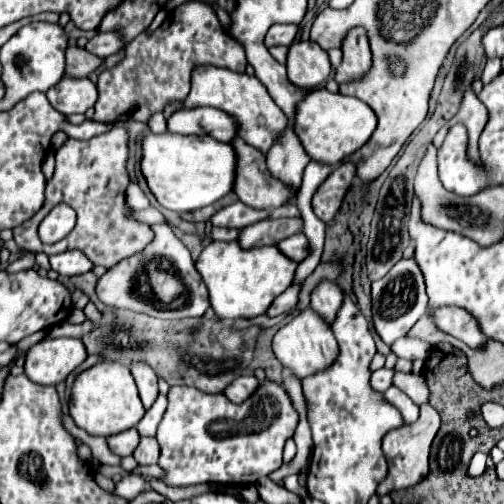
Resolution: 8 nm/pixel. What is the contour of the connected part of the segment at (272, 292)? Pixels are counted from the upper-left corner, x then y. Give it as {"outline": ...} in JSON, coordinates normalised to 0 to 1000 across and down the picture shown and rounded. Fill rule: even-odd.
{"outline":[[[417,480],[401,504],[389,516],[389,536],[401,548],[413,579],[417,579],[417,599],[437,635],[444,631],[504,631],[516,627],[532,615],[532,607],[544,599],[548,587],[556,587],[583,552],[587,540],[587,520],[567,512],[548,488],[528,488],[528,492],[504,492],[504,496],[480,496],[472,480]]]}

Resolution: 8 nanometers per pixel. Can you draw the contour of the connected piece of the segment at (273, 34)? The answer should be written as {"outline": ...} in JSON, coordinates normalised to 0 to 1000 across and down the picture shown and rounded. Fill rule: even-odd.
{"outline":[[[544,48],[528,67],[528,91],[548,91],[548,87],[575,91],[583,83],[587,67],[591,67],[587,48]]]}

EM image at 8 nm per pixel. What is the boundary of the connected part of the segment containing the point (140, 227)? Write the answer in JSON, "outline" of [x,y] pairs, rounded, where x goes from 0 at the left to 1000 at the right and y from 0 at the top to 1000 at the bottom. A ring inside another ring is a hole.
{"outline":[[[226,250],[218,262],[206,262],[198,270],[187,270],[179,278],[147,278],[135,274],[131,286],[111,298],[111,341],[103,357],[91,365],[91,401],[75,417],[67,433],[60,433],[52,444],[40,444],[28,452],[28,476],[44,496],[56,500],[91,500],[95,508],[119,504],[127,496],[163,496],[187,528],[226,528],[250,508],[266,508],[266,500],[290,492],[306,476],[306,460],[294,444],[278,444],[254,433],[254,405],[246,397],[246,381],[254,369],[254,345],[250,345],[250,313],[254,313],[254,262],[242,250]],[[131,401],[139,405],[151,425],[155,440],[147,456],[123,472],[111,484],[87,484],[75,472],[75,448],[87,437],[87,429],[115,405]]]}

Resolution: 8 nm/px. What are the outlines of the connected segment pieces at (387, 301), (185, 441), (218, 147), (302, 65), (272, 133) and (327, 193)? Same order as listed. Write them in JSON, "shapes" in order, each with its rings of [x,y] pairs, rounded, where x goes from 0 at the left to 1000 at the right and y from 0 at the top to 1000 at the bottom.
{"shapes":[[[[817,512],[794,516],[762,552],[738,560],[742,655],[770,687],[810,663],[810,655],[845,623],[845,607],[849,607],[849,587],[841,571],[841,552],[829,524]]],[[[520,758],[480,802],[456,798],[444,782],[405,782],[377,766],[341,766],[333,810],[313,841],[310,873],[321,889],[317,925],[329,933],[329,960],[508,960],[516,948],[560,925],[560,897],[591,845],[591,817],[560,762]]],[[[341,262],[286,266],[278,341],[294,361],[313,405],[361,421],[385,421],[417,409],[460,377],[468,306],[456,286],[440,286],[417,270],[353,270]]],[[[583,83],[571,95],[571,159],[595,175],[623,175],[655,151],[651,107],[623,83]]],[[[393,131],[381,143],[381,179],[369,190],[365,210],[369,214],[421,210],[440,222],[452,222],[464,234],[464,242],[472,242],[472,270],[488,286],[512,294],[524,306],[532,306],[544,278],[571,250],[563,222],[544,206],[544,198],[536,194],[536,187],[528,183],[528,175],[520,171],[520,163],[508,151],[472,147],[452,135],[433,135],[433,131]]],[[[694,321],[671,325],[655,341],[655,349],[631,369],[631,377],[623,381],[623,413],[619,417],[639,440],[651,440],[663,433],[663,425],[679,409],[683,385],[694,373],[702,349],[706,349],[702,325],[694,325]]]]}

